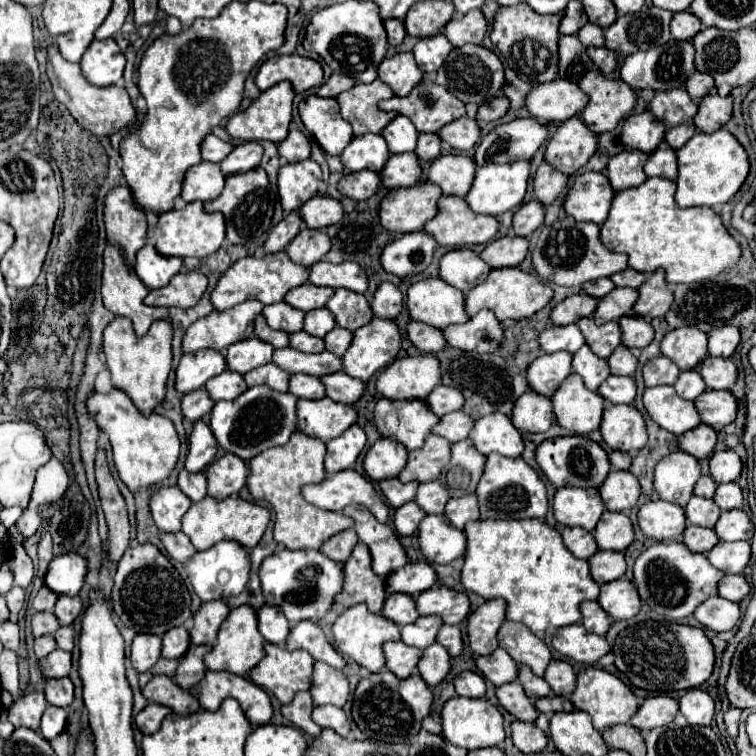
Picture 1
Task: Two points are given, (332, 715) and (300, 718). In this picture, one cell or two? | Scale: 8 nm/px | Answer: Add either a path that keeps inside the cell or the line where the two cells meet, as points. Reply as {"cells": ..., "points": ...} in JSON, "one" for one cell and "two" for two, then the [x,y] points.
{"cells":"two","points":[[315,705],[314,709],[311,711],[311,717],[312,720],[316,724],[318,724],[320,728],[323,729]]}

